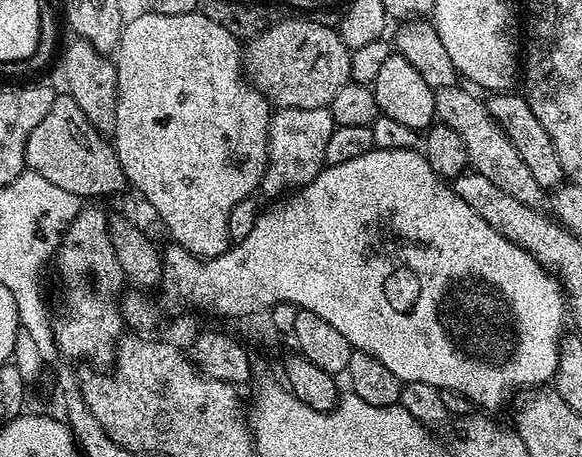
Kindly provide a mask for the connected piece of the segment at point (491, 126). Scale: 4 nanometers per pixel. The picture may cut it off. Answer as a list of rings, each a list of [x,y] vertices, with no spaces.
[[[462,85],[442,87],[434,93],[434,114],[437,122],[447,123],[464,140],[464,149],[468,149],[470,167],[478,171],[488,181],[492,181],[499,189],[504,189],[516,201],[524,201],[532,209],[542,211],[547,206],[548,195],[543,187],[532,178],[528,165],[516,153],[516,145],[508,141],[504,129],[488,113],[485,102],[462,88]]]

